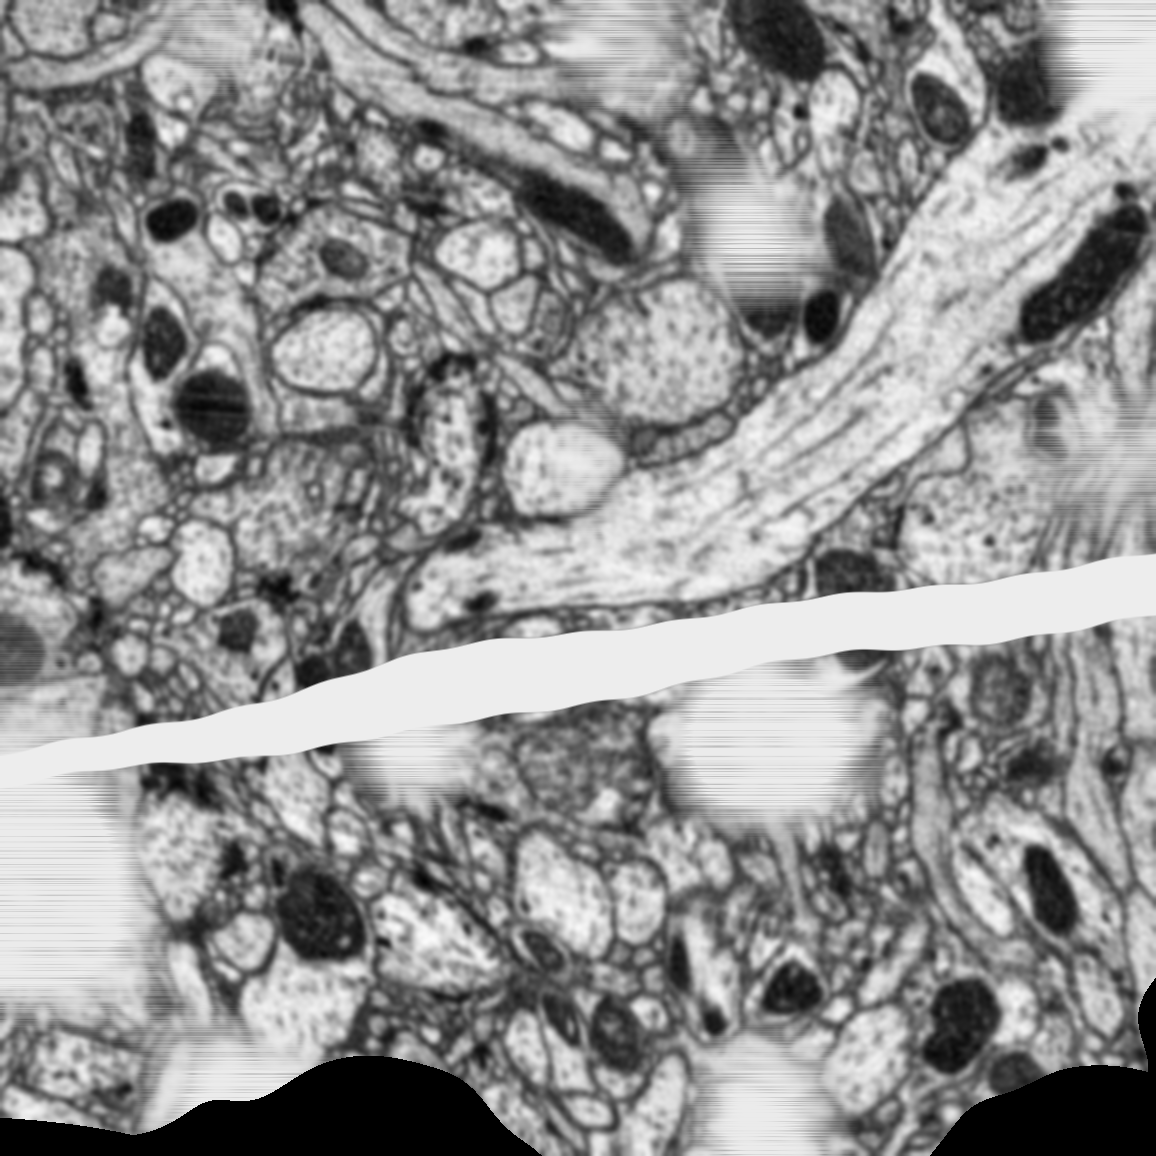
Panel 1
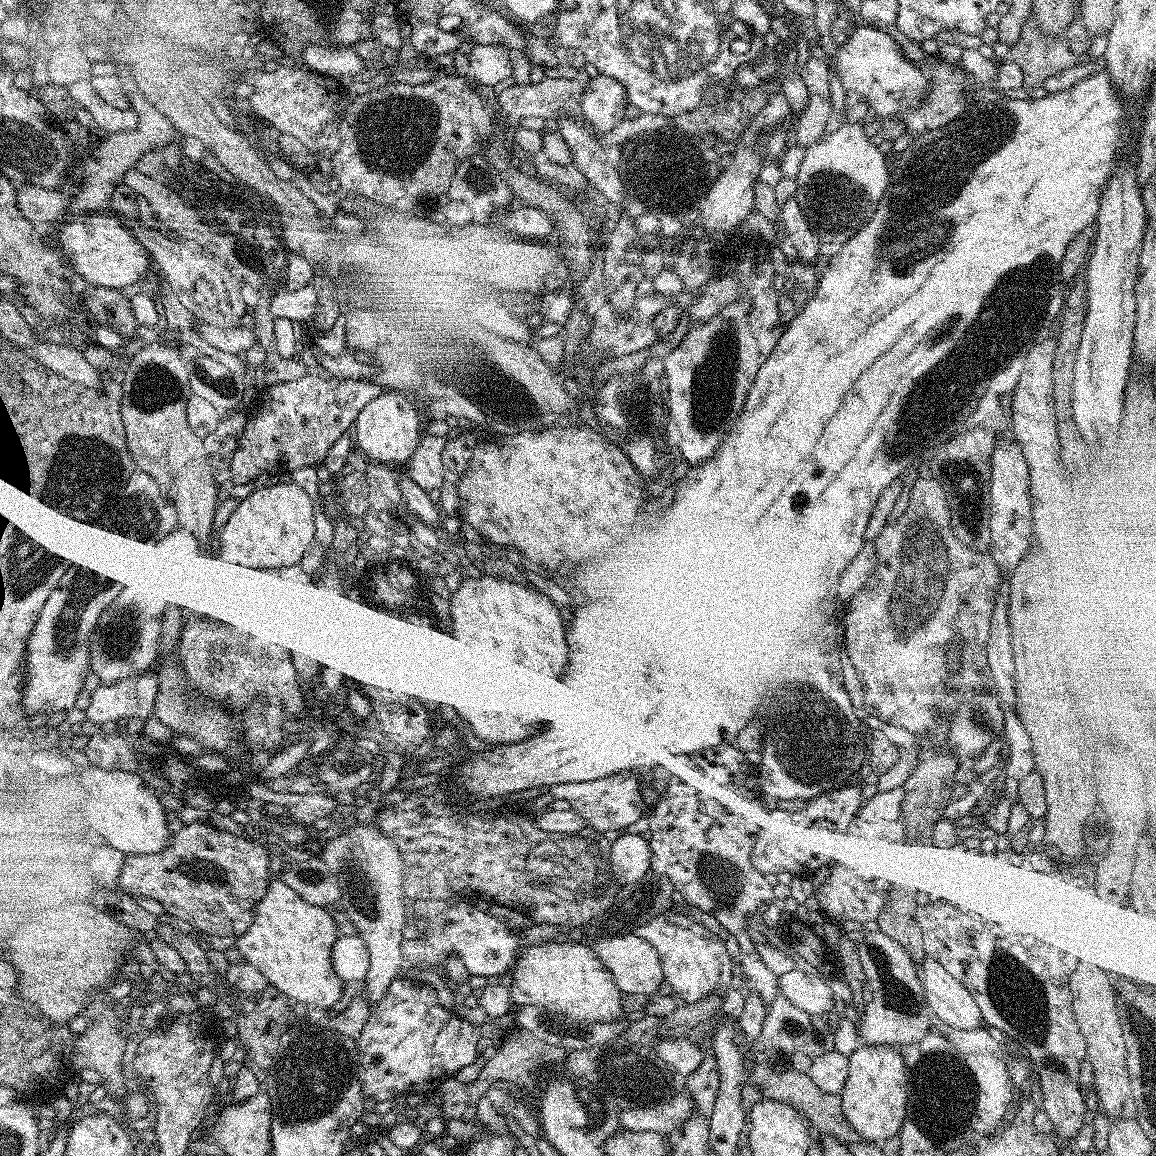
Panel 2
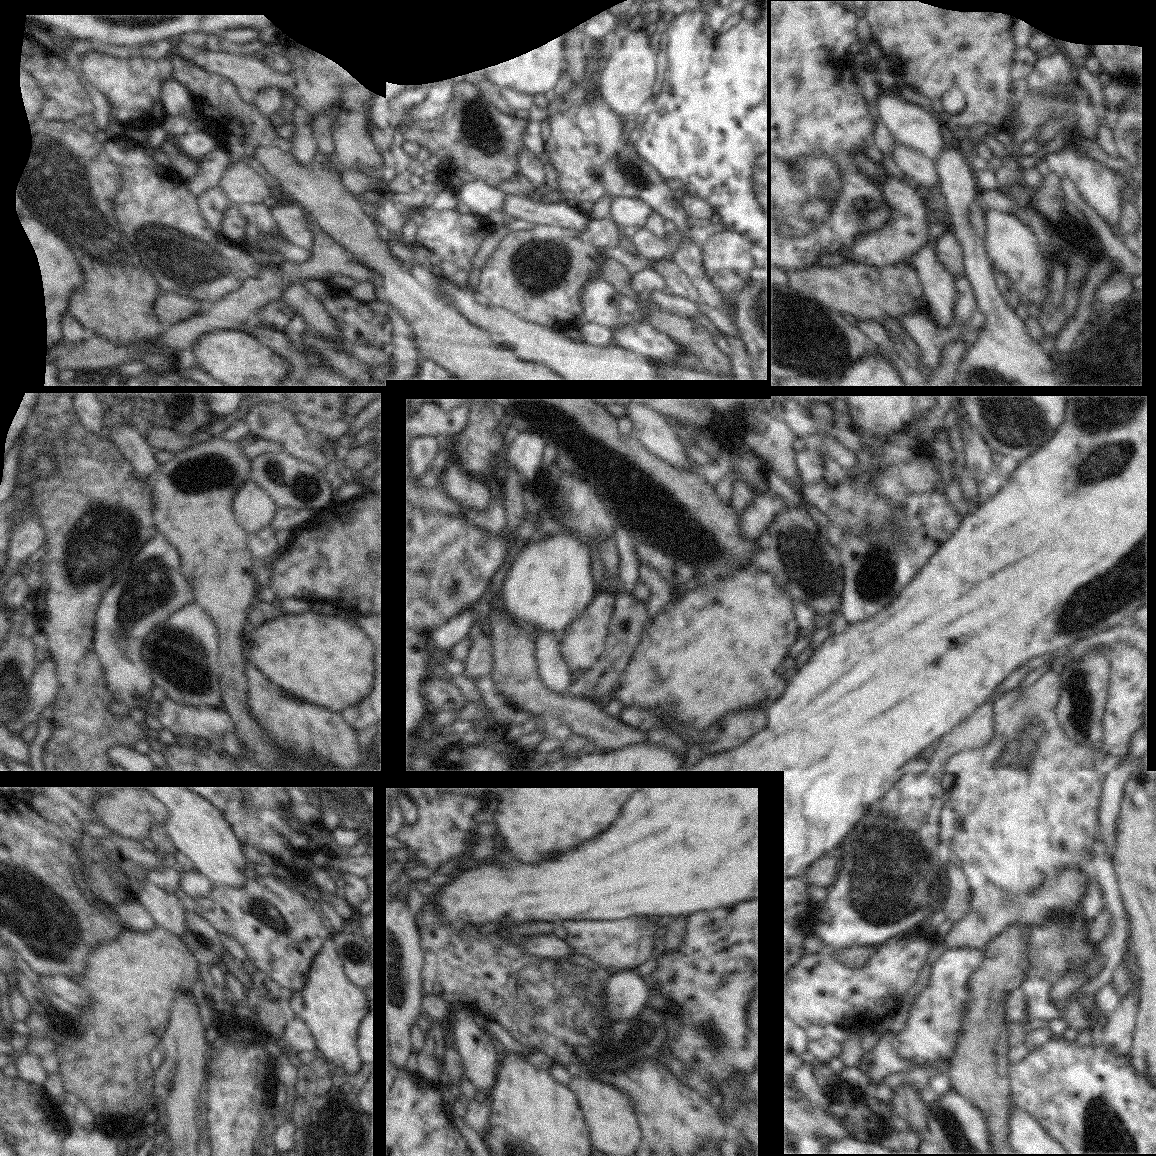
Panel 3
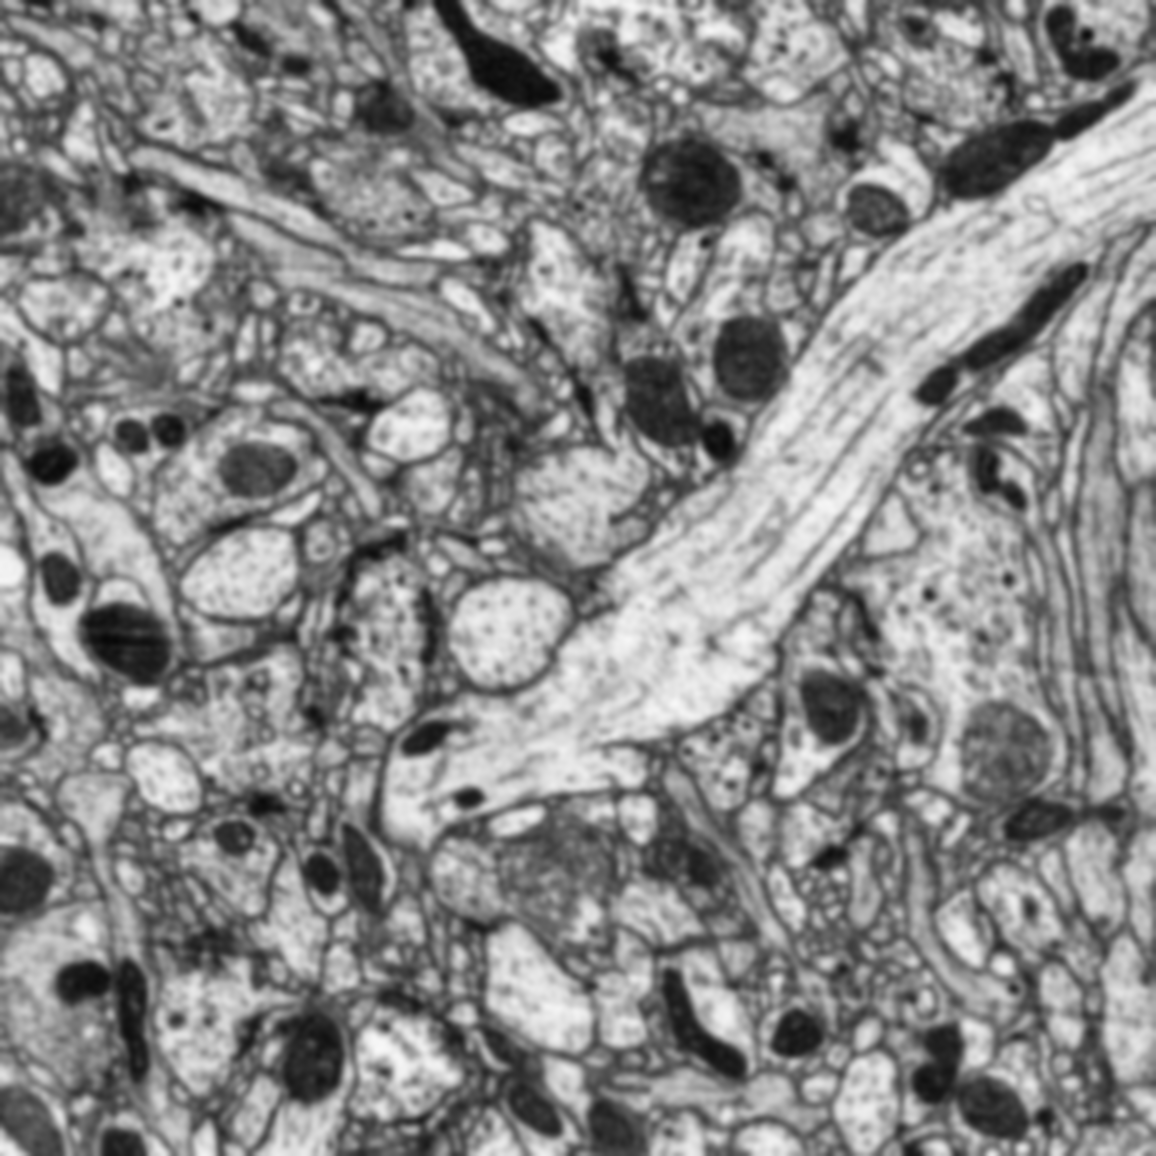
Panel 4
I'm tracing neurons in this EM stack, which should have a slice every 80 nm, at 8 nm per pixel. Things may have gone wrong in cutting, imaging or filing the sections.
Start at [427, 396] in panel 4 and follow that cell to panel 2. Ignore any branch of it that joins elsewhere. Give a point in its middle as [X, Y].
[388, 428]

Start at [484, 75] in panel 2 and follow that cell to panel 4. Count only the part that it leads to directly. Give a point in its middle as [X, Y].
[532, 124]

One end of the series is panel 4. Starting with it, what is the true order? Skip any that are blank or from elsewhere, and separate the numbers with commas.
4, 1, 3, 2

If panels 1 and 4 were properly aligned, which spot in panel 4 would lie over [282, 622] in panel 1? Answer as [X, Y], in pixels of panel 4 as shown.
[274, 830]

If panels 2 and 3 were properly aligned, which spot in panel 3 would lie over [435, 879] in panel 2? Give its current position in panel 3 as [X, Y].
[444, 980]

